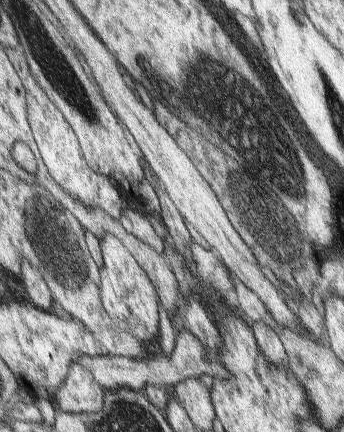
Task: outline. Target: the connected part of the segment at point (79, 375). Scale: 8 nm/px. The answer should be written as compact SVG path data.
M77 361L68 366L68 376L54 393L54 402L67 413L97 413L102 410L105 390Z

